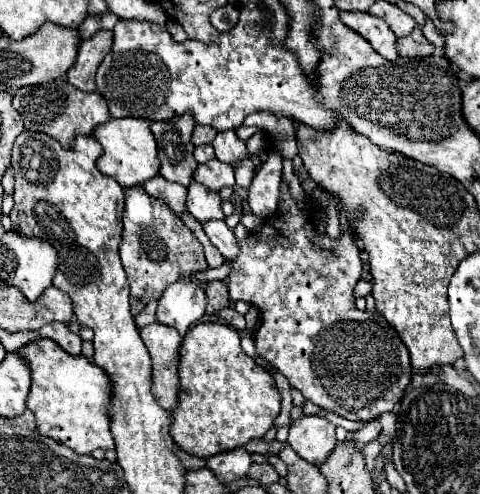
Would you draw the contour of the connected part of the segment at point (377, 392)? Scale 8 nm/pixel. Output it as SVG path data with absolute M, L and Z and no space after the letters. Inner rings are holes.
M282 182L282 188L280 188L280 208L274 216L270 216L264 226L258 230L258 232L250 232L246 240L240 242L242 246L242 252L236 260L232 260L232 266L234 266L234 272L230 276L230 298L232 300L244 300L248 304L254 304L260 312L262 312L262 322L254 334L254 342L256 342L256 350L258 354L268 360L278 372L282 372L288 380L290 380L290 386L300 390L302 396L310 402L314 402L316 406L320 406L322 410L326 412L334 412L334 414L340 414L348 420L360 420L360 422L370 422L374 420L378 414L382 412L392 412L394 404L402 398L406 386L410 384L410 376L412 376L412 366L410 366L410 356L408 356L408 348L404 346L404 342L398 338L396 330L392 324L388 324L380 314L370 314L370 312L360 312L356 306L354 306L354 286L356 282L360 280L360 270L362 270L362 262L360 262L360 250L358 250L358 244L354 240L354 236L346 230L342 230L340 234L340 240L332 240L328 238L328 234L320 234L316 230L316 226L312 224L312 216L302 212L296 202L290 198L290 192L288 192L288 186L286 182Z

